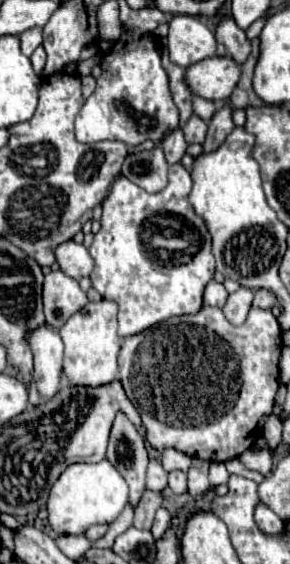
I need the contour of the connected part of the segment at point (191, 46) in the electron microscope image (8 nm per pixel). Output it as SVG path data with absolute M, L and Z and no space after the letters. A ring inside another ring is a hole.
M174 16L166 36L170 62L188 68L216 54L216 38L196 16Z

